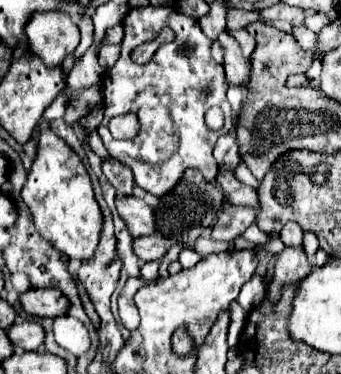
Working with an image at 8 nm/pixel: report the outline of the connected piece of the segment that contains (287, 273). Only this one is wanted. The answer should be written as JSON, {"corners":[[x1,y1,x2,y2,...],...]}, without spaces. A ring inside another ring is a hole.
{"corners":[[286,246,276,260,276,268,274,268,274,280,270,284,270,298,278,300,280,298,280,288,284,284,292,284,292,282,300,282,300,278,306,278,310,274,312,264,306,258,306,252,302,246,298,248,290,248]]}

